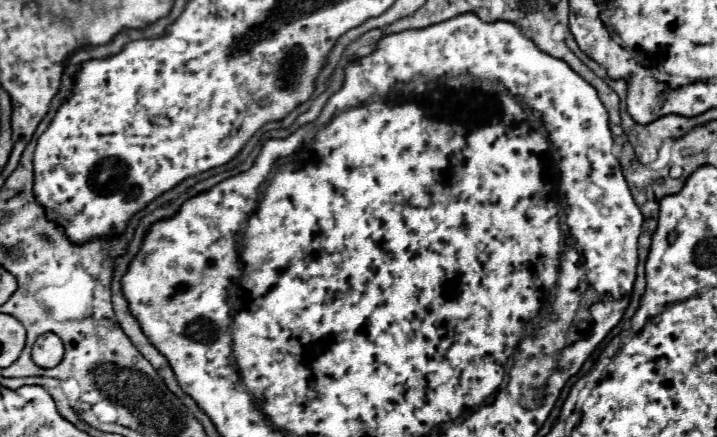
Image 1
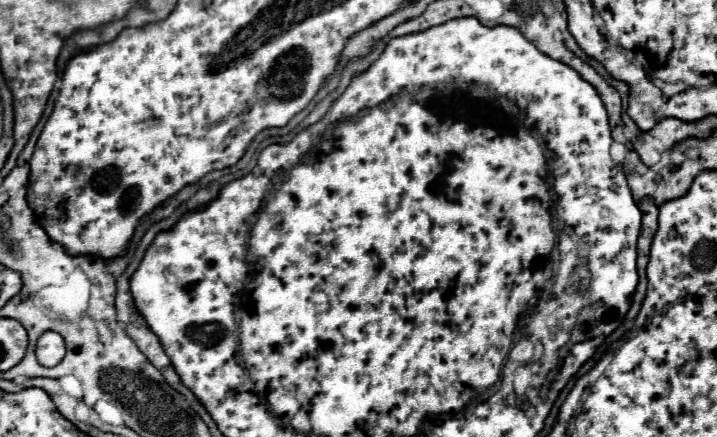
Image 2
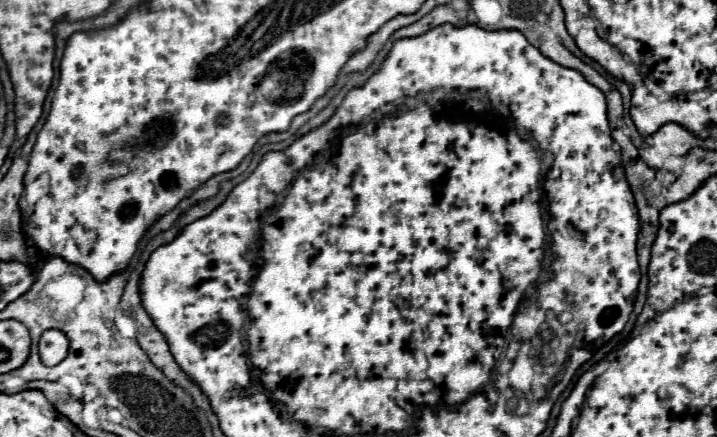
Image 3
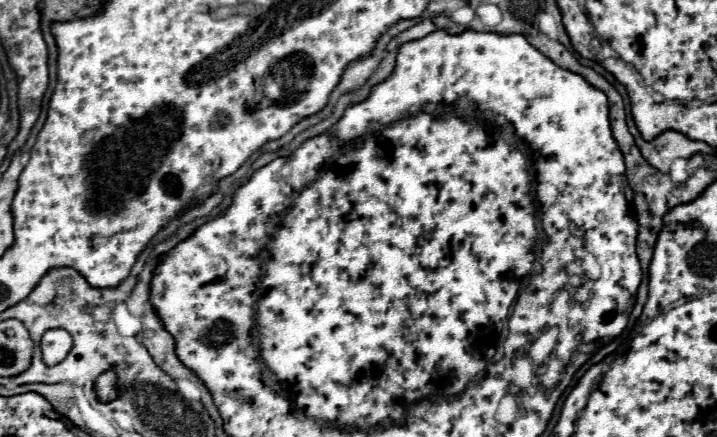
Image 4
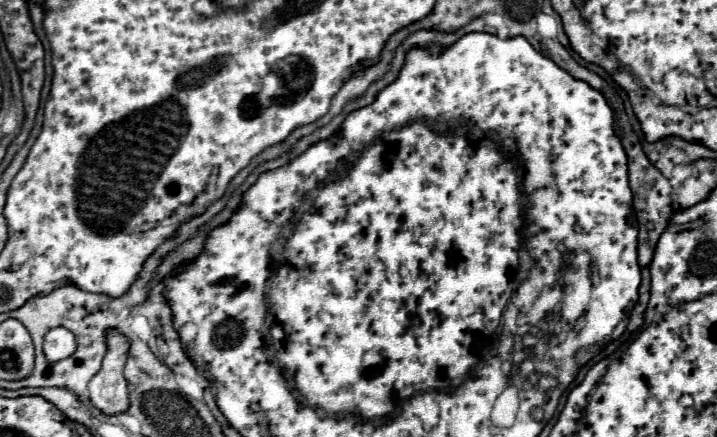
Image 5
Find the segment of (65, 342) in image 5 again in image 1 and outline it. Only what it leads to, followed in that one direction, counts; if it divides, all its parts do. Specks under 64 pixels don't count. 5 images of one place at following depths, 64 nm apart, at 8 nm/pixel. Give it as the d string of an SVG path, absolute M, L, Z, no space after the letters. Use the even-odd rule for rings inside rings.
M54 332L42 334L32 348L32 358L40 368L54 368L64 358L62 340Z

